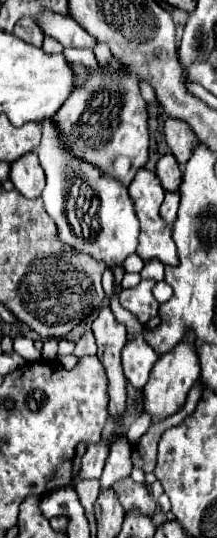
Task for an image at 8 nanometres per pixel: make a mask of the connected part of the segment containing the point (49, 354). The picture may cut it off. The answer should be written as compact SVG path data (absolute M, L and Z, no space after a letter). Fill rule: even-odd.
M46 339L44 347L42 347L42 359L44 361L52 361L58 355L58 341L56 339Z

